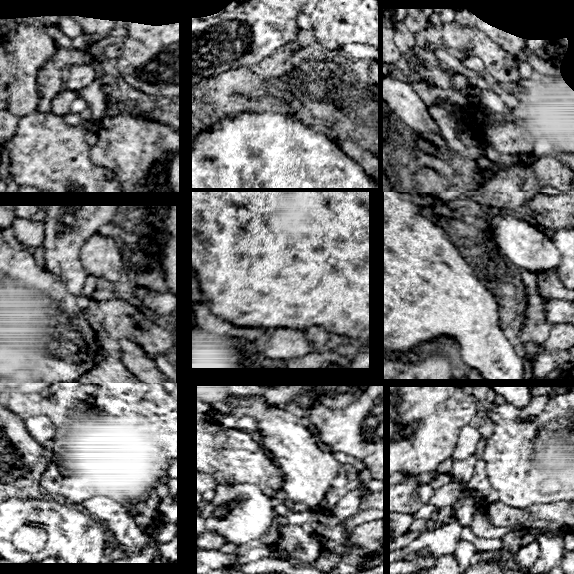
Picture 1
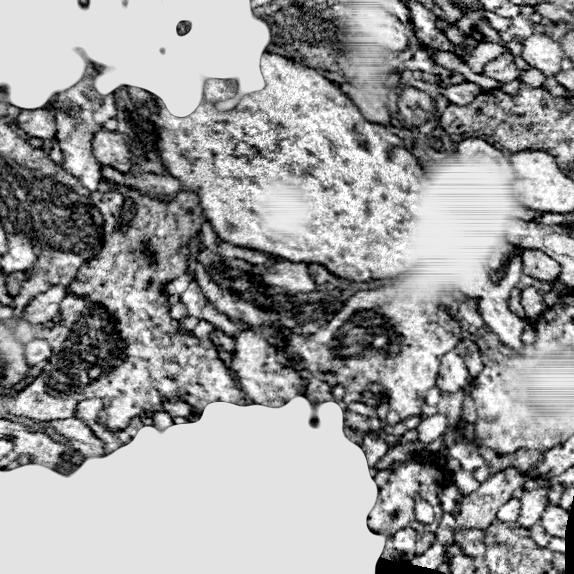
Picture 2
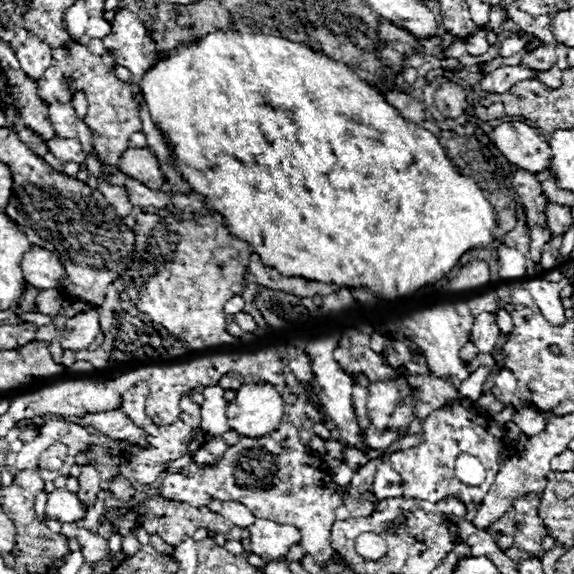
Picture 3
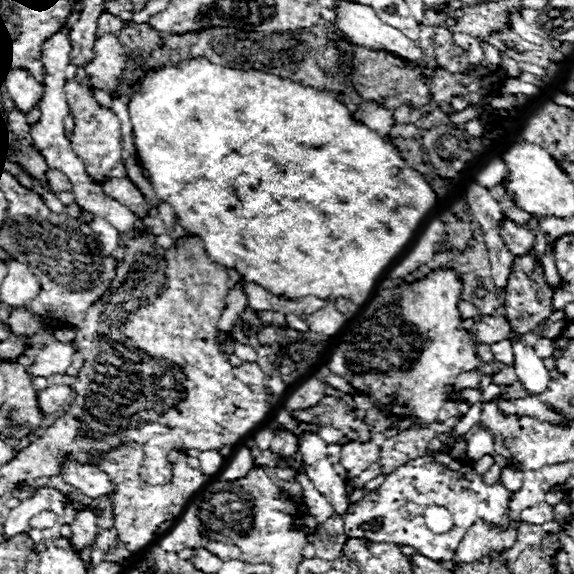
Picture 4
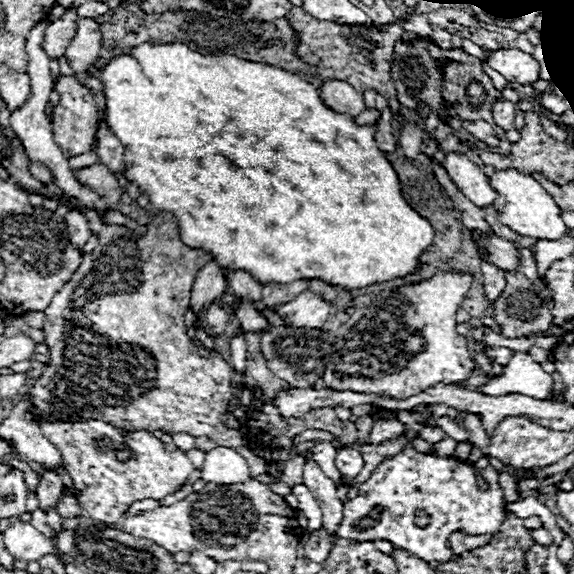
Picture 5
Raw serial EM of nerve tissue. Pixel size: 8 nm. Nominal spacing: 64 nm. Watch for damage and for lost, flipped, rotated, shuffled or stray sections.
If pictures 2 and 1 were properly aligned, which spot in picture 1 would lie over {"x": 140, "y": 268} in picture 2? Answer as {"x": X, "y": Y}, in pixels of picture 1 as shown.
{"x": 131, "y": 378}

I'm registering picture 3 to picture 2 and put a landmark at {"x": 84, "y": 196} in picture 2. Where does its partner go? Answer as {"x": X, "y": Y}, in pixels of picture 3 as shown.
{"x": 118, "y": 215}

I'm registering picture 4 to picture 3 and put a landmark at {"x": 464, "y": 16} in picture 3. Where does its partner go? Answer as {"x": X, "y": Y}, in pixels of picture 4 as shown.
{"x": 463, "y": 62}

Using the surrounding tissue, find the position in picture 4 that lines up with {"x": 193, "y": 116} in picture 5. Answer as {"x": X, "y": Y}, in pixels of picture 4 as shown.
{"x": 219, "y": 133}

